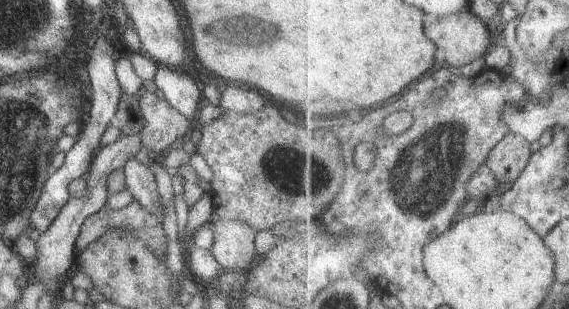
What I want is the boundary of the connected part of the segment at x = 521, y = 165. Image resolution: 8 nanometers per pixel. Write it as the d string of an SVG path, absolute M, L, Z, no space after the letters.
M510 132L495 147L488 162L498 179L508 186L524 173L533 153L531 141L523 135Z

